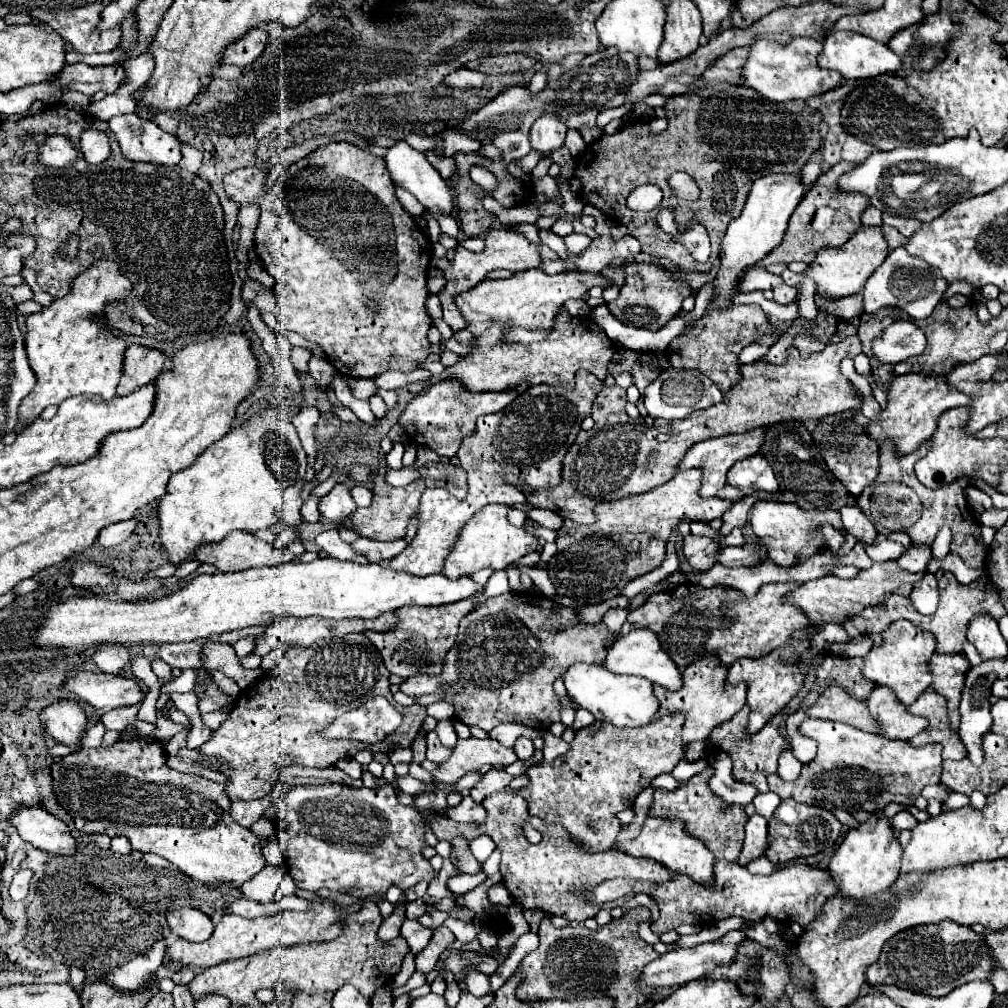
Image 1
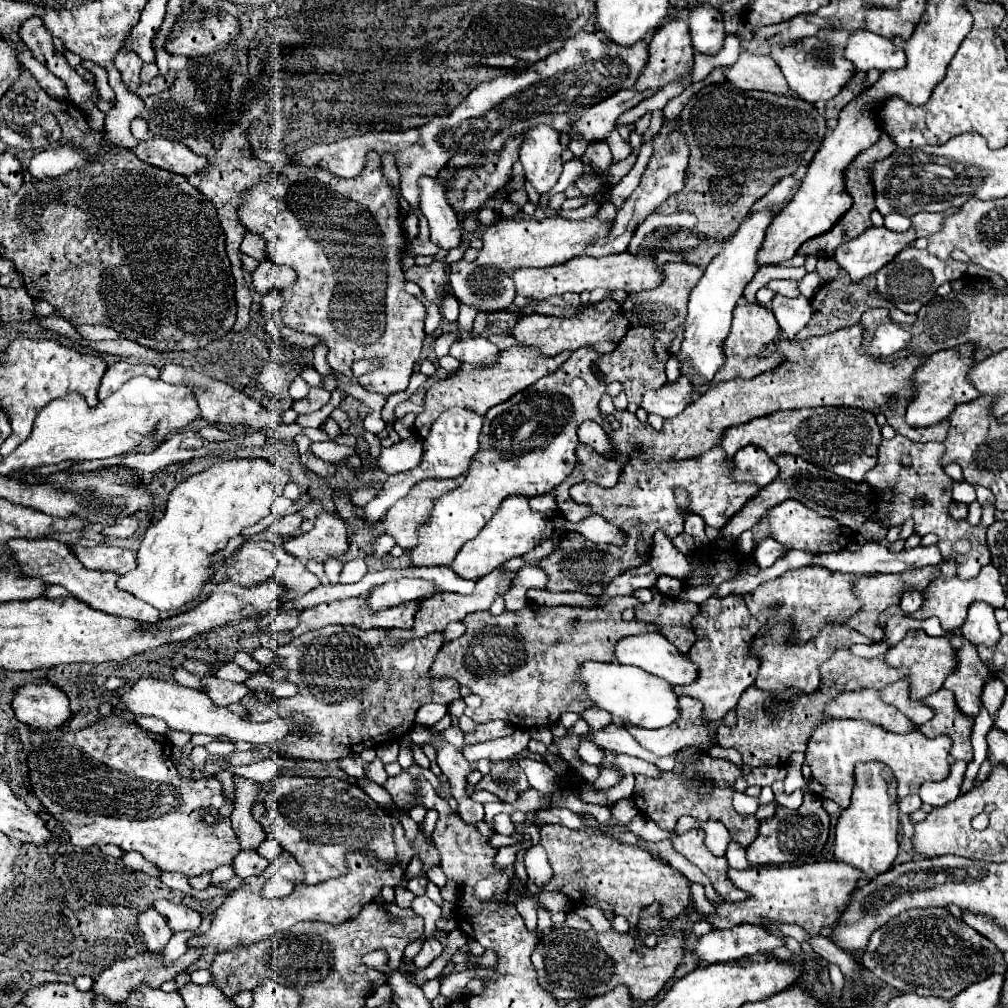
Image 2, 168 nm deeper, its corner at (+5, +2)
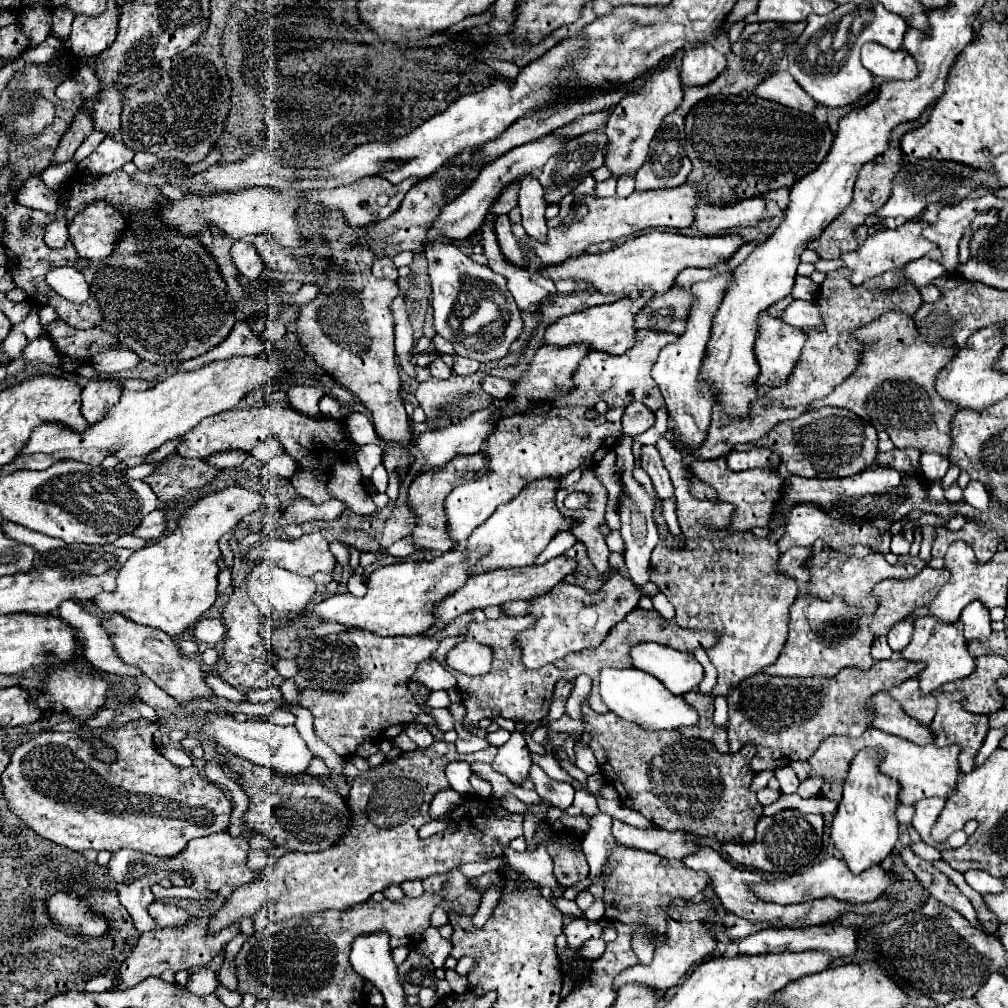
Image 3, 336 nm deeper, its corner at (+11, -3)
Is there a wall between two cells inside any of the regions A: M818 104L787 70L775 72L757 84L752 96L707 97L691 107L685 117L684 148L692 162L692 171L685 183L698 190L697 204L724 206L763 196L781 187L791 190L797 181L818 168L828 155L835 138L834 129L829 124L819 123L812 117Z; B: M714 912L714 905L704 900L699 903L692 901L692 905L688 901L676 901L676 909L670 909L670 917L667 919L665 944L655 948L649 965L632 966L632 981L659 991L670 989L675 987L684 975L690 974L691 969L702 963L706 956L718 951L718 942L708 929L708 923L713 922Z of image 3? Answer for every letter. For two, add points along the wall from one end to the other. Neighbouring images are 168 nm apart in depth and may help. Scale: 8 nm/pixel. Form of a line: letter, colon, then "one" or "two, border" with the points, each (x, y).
A: two, border (754, 94), (782, 104), (810, 114)
B: one

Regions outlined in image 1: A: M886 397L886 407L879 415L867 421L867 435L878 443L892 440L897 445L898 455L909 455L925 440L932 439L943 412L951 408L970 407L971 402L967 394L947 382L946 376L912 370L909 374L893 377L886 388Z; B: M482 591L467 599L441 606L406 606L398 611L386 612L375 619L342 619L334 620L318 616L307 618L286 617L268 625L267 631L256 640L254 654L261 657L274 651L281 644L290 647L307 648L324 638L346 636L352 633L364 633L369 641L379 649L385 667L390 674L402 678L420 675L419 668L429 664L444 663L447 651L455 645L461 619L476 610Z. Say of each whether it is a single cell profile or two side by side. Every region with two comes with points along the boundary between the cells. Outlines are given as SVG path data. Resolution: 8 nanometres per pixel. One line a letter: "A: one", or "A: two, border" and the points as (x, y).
A: one
B: two, border (396, 611), (397, 623), (393, 628), (363, 632)

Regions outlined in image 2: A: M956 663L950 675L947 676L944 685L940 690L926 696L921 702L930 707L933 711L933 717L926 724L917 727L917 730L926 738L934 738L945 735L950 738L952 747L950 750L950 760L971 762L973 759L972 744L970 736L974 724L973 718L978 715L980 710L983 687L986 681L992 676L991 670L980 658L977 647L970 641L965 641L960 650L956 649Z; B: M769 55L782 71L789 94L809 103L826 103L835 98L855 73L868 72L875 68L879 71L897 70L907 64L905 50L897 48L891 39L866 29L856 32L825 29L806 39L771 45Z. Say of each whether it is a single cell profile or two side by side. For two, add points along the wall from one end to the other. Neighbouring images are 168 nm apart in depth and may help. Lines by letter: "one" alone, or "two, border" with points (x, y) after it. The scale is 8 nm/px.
A: two, border (942, 687), (946, 687), (953, 694), (957, 707), (964, 714), (972, 718)
B: two, border (853, 32), (846, 40), (843, 55), (852, 64), (855, 72)

